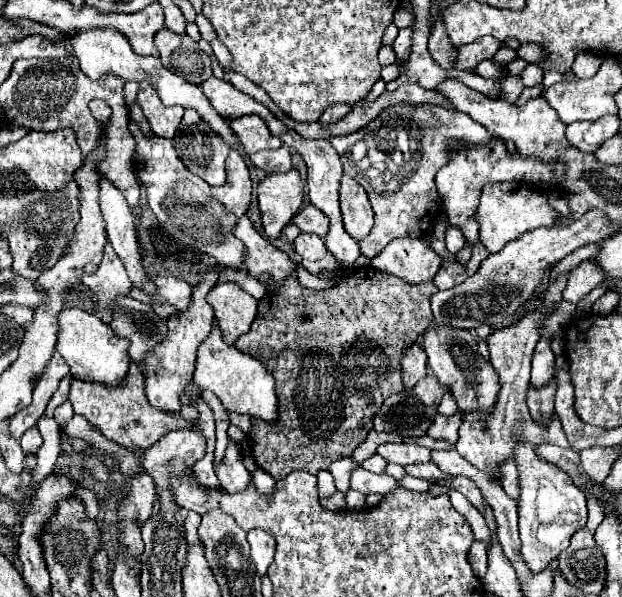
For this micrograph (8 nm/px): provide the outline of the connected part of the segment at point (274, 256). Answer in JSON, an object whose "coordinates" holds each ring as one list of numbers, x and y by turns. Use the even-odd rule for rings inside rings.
{"coordinates":[[240,216,232,228,232,234,242,240,246,246,244,252,244,266,252,276,258,274,272,274,274,286,280,286,282,280,296,270,296,264,276,246,272,246,266,238,262,238,252,222,246,216]]}

